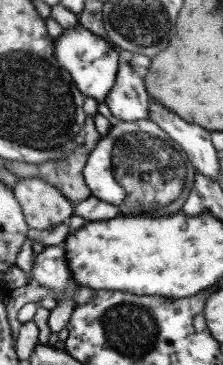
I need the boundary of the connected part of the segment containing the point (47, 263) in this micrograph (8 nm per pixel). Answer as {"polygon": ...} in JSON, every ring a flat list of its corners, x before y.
{"polygon":[[63,244,43,245,41,252,33,254,31,272,35,283,51,290,52,298,57,303,55,308,49,310,47,326,50,332,59,332,66,328,71,316,73,304,73,291,79,289,71,278]]}

